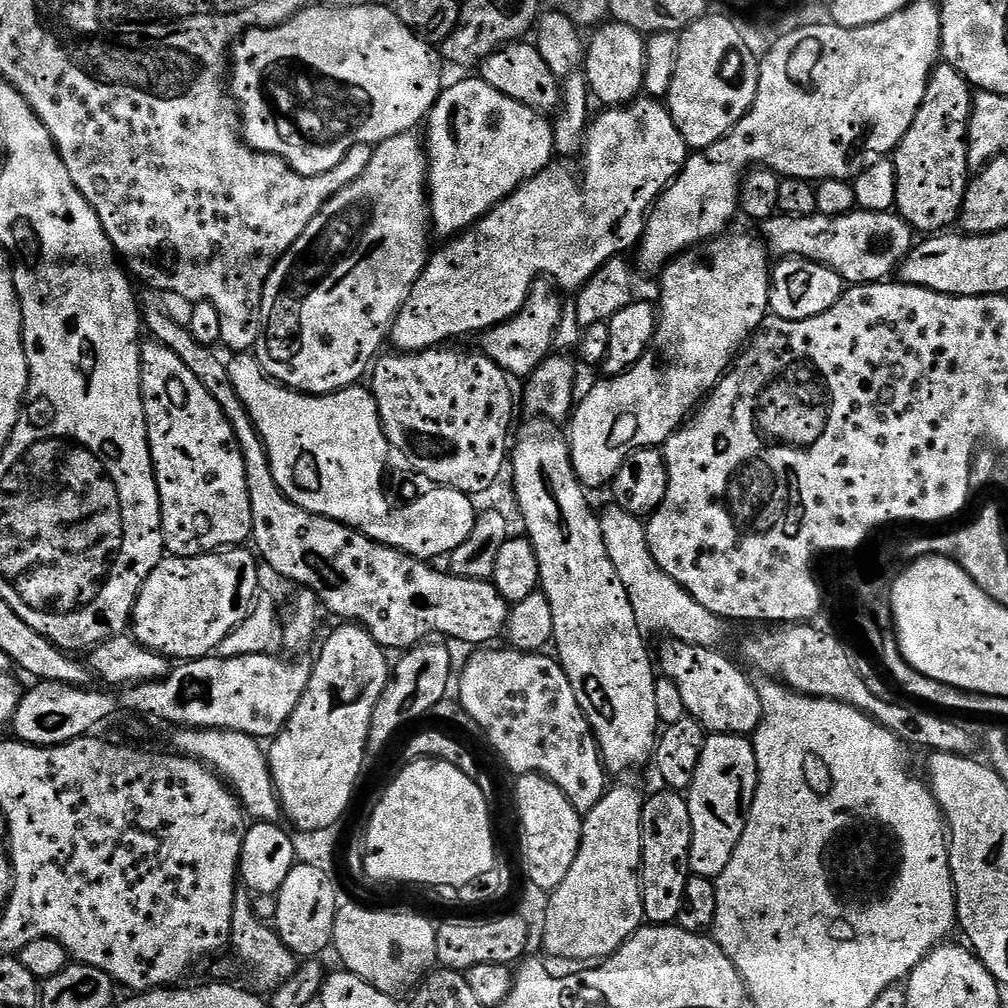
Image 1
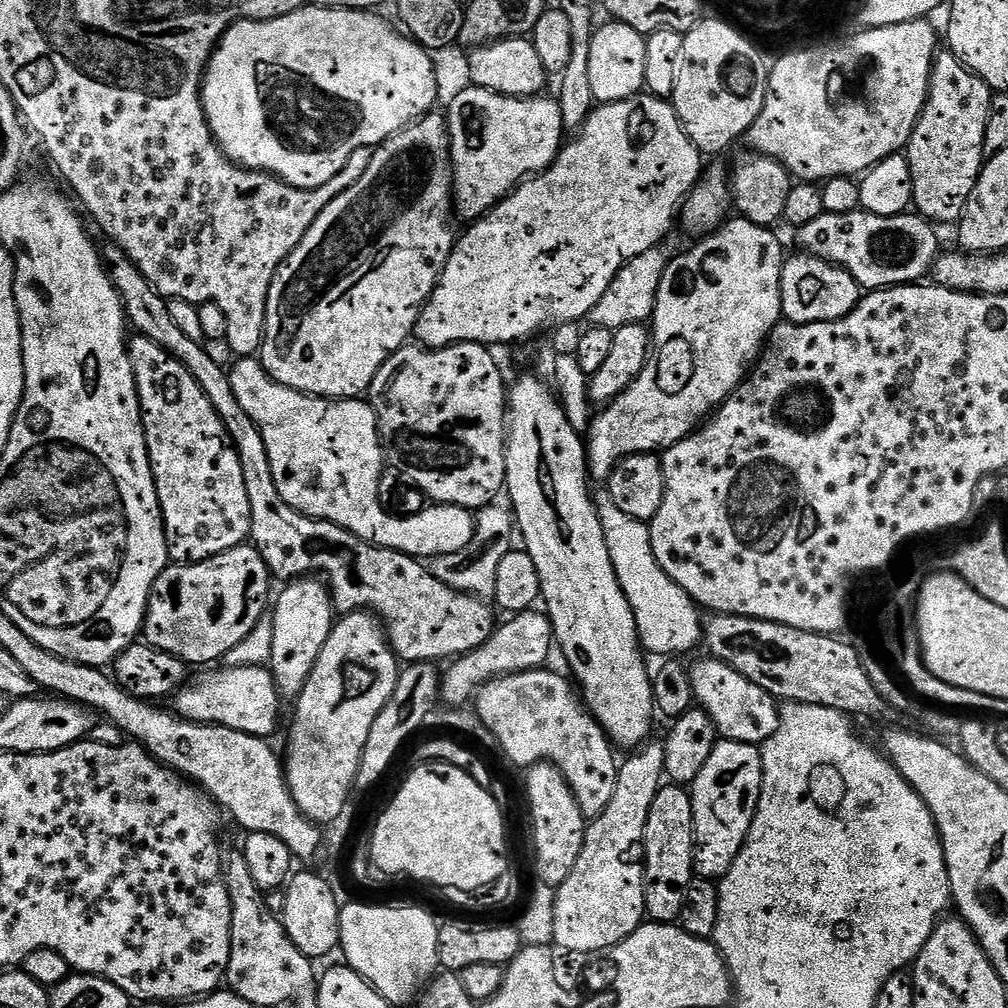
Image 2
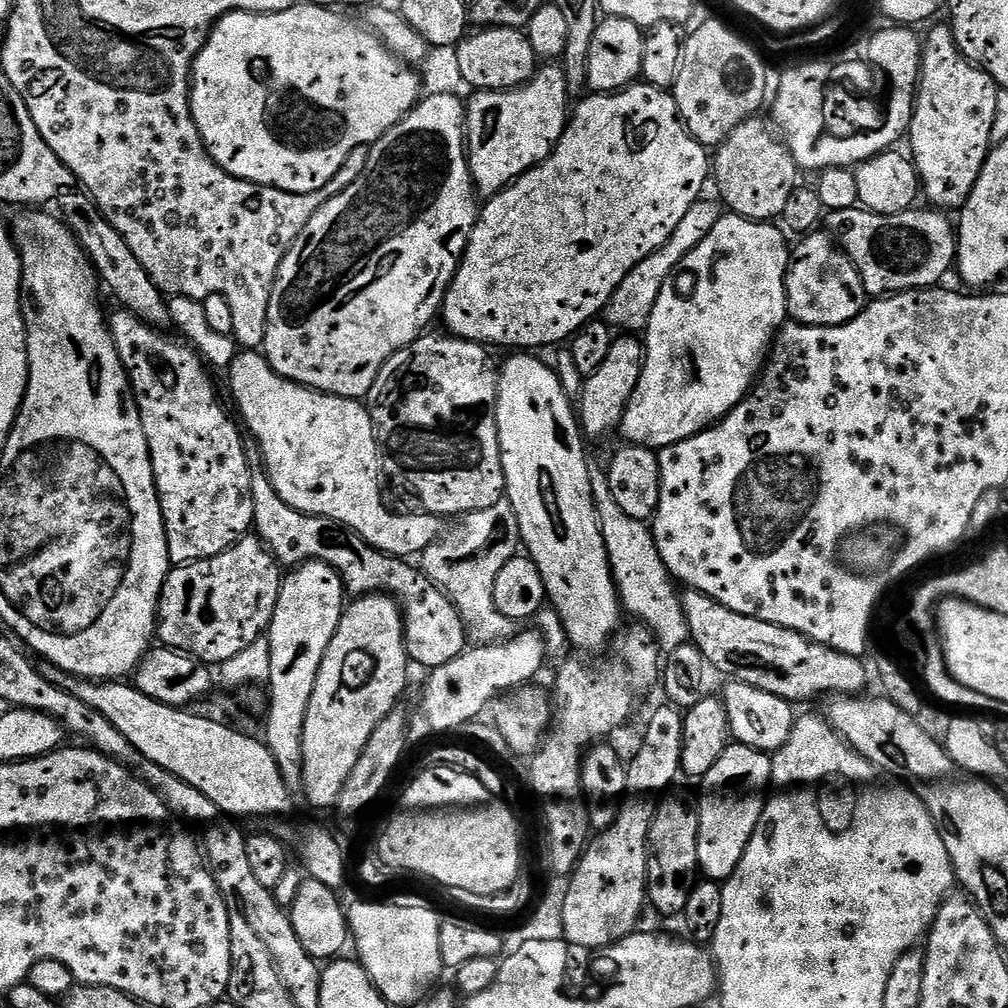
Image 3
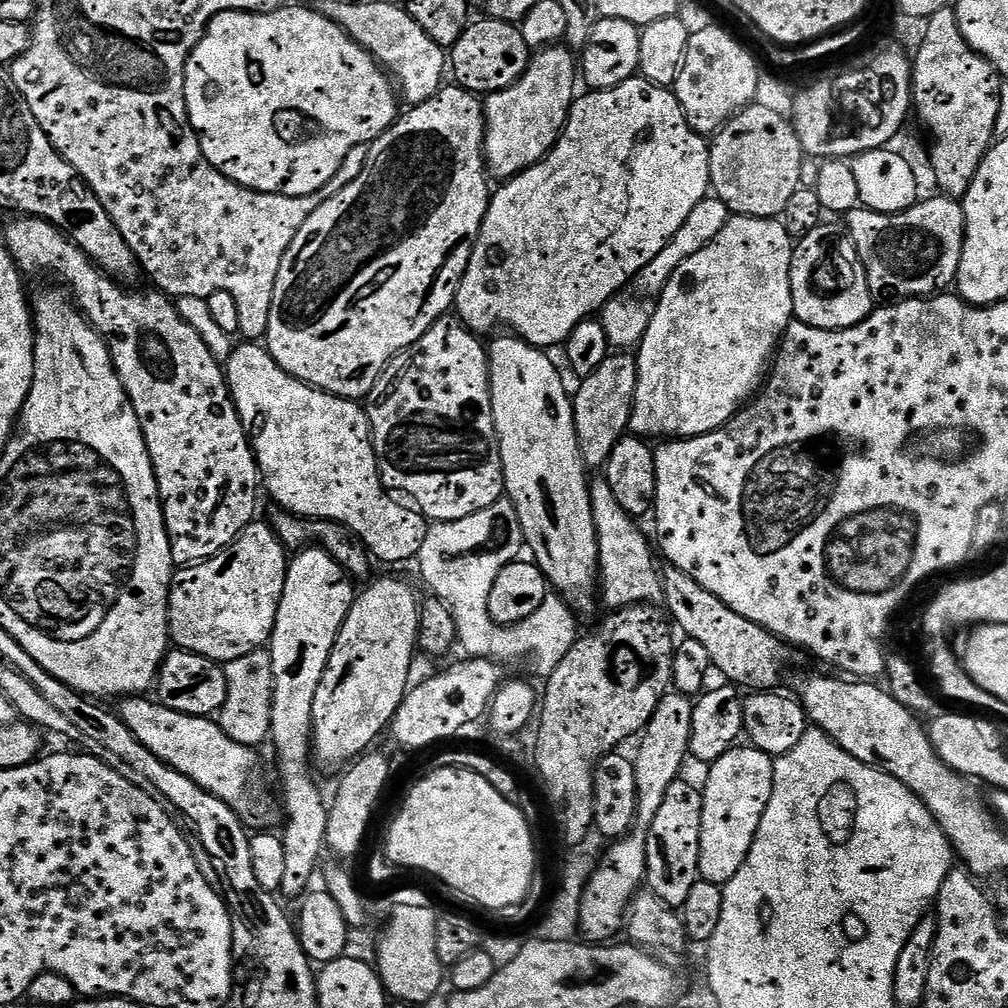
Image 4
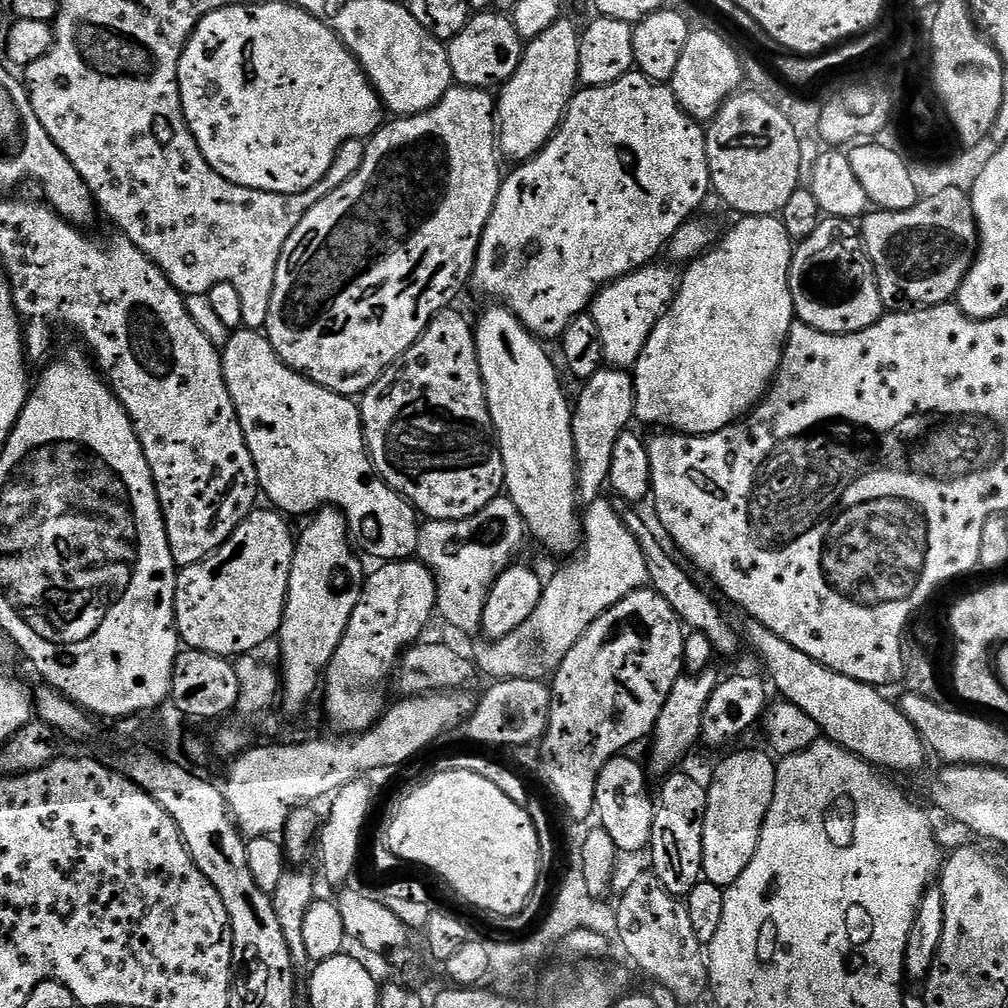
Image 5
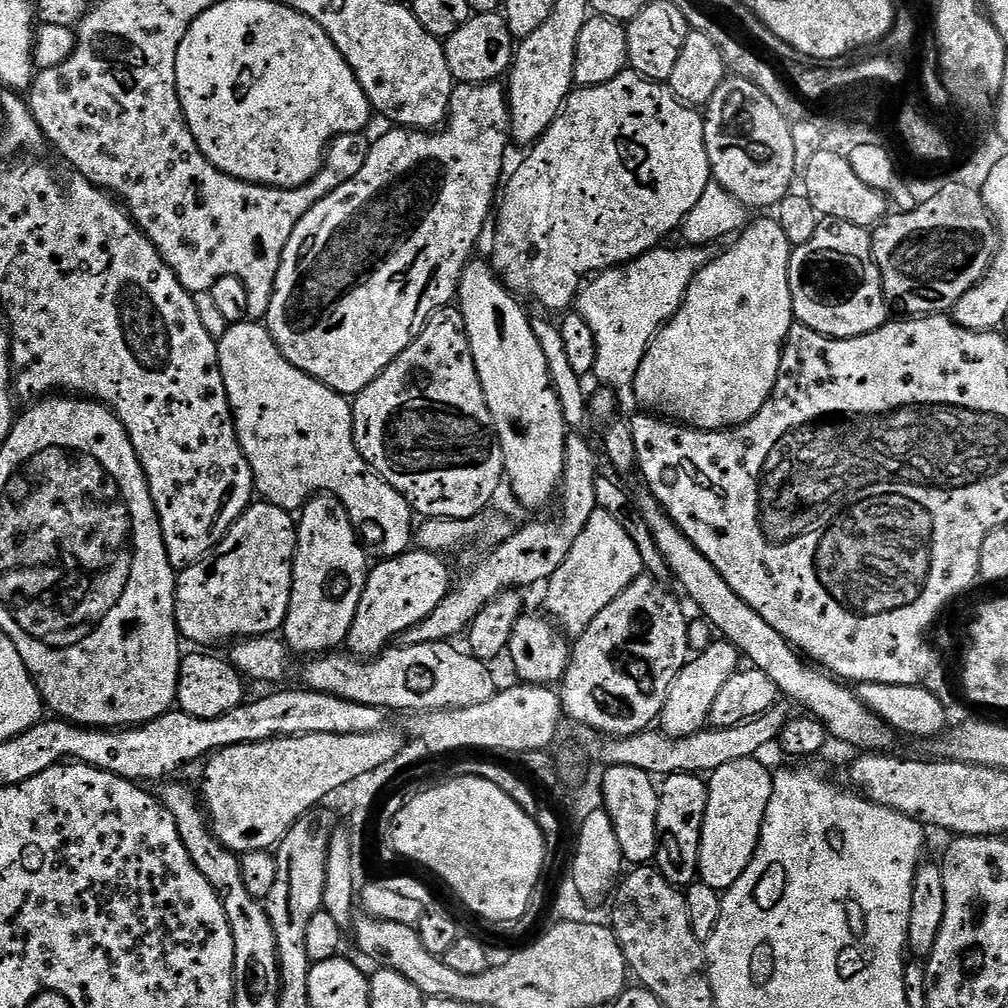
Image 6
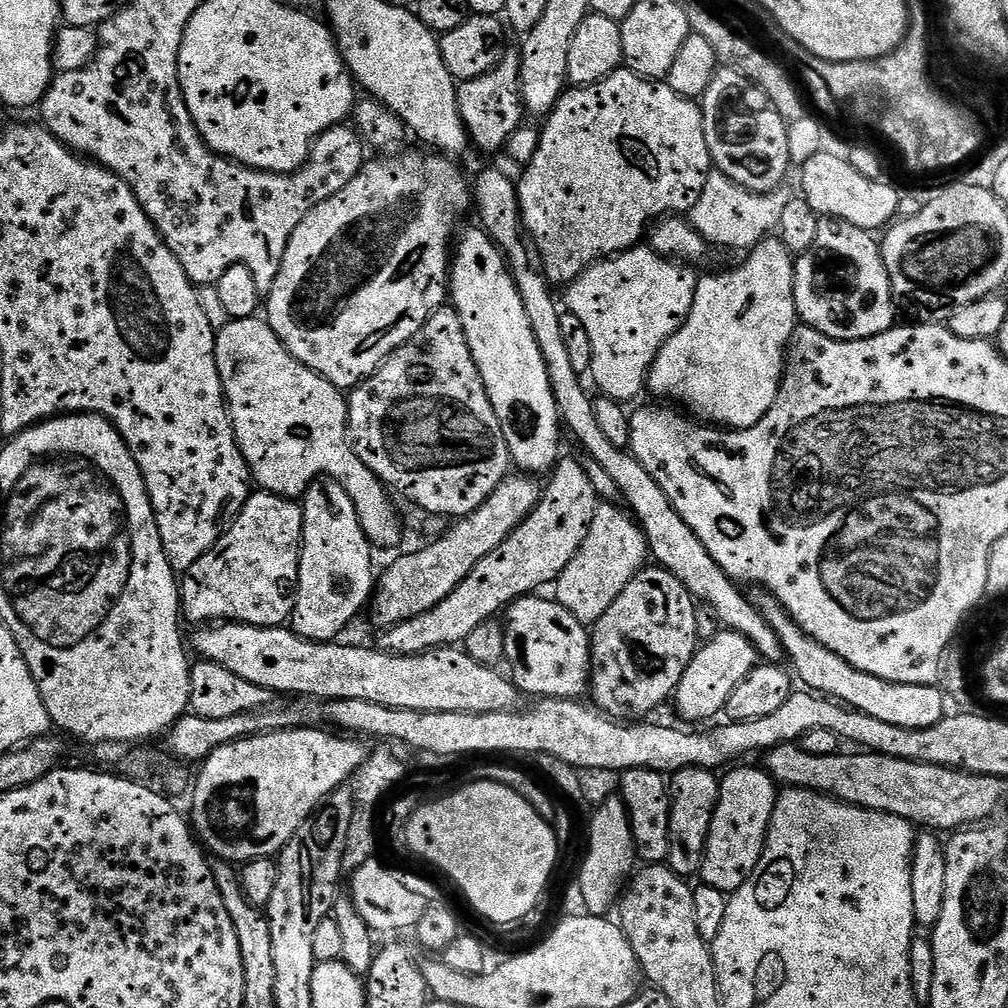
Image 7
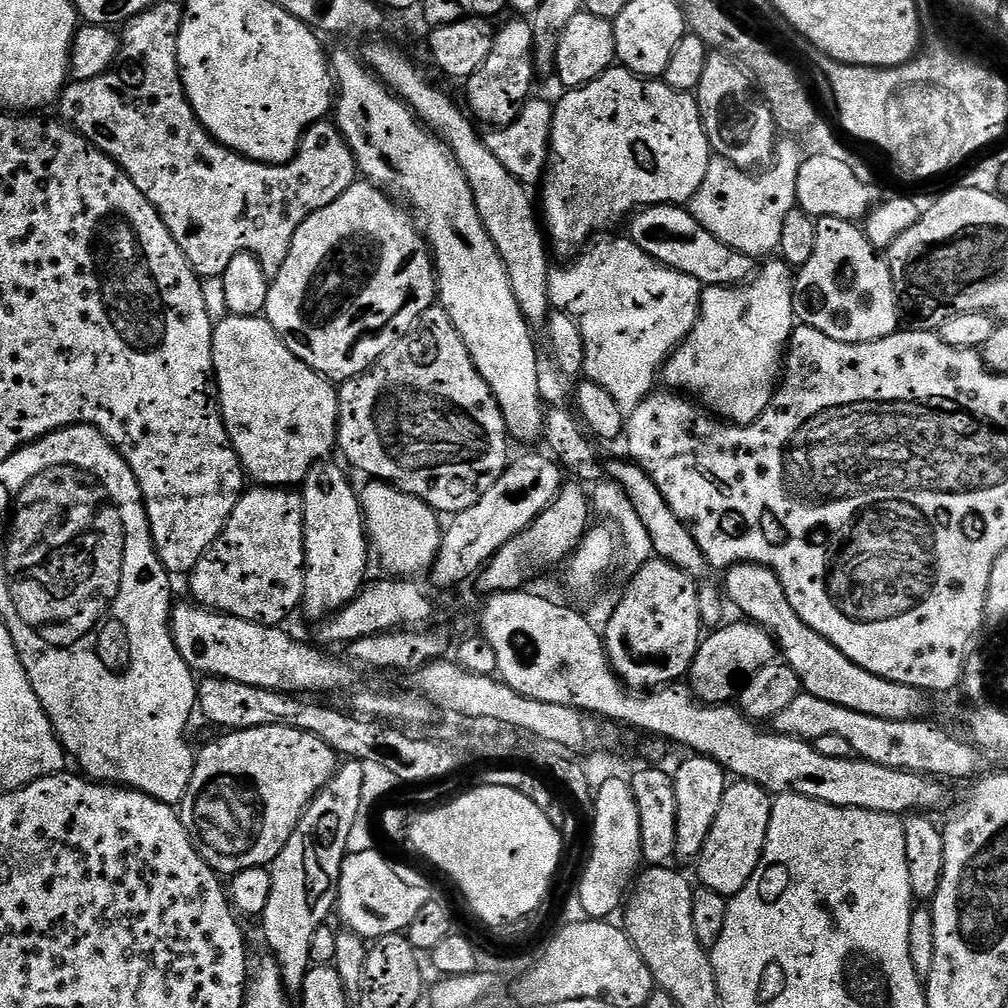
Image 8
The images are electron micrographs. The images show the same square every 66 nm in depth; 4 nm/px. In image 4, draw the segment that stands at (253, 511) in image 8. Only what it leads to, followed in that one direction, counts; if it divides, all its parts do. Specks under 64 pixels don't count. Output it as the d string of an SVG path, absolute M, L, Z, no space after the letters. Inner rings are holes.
M260 523L247 524L238 539L217 556L181 567L173 575L172 589L168 591L168 634L175 647L217 662L227 662L263 649L269 643L286 584L290 556L271 523Z

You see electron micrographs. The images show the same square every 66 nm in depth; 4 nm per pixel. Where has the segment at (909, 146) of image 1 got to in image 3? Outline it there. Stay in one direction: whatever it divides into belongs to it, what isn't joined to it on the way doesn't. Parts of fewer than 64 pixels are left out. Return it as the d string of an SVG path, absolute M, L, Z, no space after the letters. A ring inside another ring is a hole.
M947 23L935 24L931 25L933 28L929 30L928 37L925 35L922 40L920 78L914 97L912 122L908 125L906 137L912 143L911 161L915 164L919 176L923 199L928 199L932 203L929 205L940 210L959 210L970 198L974 182L978 182L978 174L993 147L991 131L1001 89L992 81L988 72L982 71L977 64L967 60L960 53L951 27Z

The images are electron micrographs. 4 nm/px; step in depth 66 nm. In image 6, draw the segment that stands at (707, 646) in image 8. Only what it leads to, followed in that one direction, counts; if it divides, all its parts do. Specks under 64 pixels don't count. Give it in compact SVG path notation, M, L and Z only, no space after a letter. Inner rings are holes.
M713 639L708 649L697 652L674 678L674 686L670 686L670 694L666 694L666 702L660 711L659 731L674 739L689 736L702 731L709 723L708 715L714 706L714 698L722 691L722 686L730 682L730 678L741 667L742 657L729 640Z

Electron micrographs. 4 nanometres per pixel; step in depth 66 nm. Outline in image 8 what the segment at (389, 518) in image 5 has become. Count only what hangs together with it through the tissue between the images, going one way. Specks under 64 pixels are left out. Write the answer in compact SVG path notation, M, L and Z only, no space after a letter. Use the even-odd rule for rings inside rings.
M227 315L212 329L212 349L220 415L245 473L251 479L253 476L256 479L253 481L260 486L302 485L310 469L331 457L331 452L337 447L336 427L340 409L337 385L298 359L263 315Z

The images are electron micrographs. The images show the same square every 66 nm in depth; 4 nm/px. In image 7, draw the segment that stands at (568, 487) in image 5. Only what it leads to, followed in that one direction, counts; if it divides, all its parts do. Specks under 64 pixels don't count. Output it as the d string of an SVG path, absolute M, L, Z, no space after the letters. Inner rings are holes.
M473 226L460 241L458 240L455 241L454 255L450 260L451 307L455 308L462 322L462 330L466 334L470 354L478 366L480 377L486 386L486 394L490 398L490 406L494 406L494 414L506 438L511 463L515 467L517 464L520 467L517 469L524 474L544 471L547 473L561 455L562 421L560 411L556 408L550 378L546 374L546 362L542 358L542 350L538 350L538 342L534 342L534 330L530 330L530 321L526 318L522 298L518 294L516 283L512 280L512 273L508 270L504 253L479 226Z

